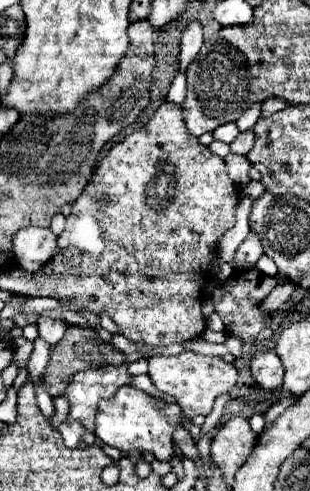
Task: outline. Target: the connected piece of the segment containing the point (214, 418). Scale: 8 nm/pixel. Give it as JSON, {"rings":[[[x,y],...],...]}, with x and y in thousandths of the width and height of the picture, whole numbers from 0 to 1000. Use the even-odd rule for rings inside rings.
{"rings":[[[735,800],[716,802],[697,813],[684,837],[661,849],[661,857],[648,868],[648,884],[665,884],[674,876],[684,876],[706,864],[723,829],[742,815],[745,809]]]}

